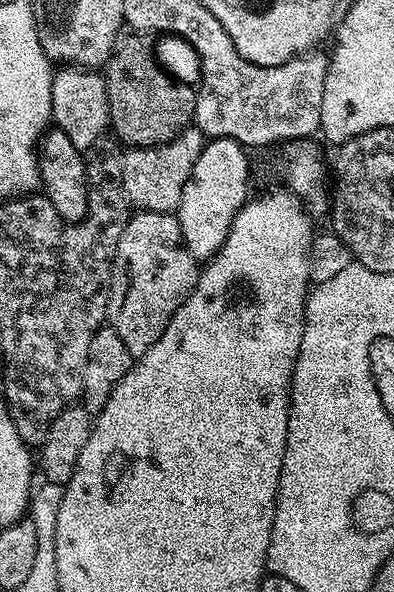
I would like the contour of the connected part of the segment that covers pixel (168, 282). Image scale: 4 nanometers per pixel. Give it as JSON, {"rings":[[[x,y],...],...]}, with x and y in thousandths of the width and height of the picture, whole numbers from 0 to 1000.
{"rings":[[[348,355],[343,361],[310,387],[294,409],[294,426],[284,431],[284,483],[274,486],[269,539],[299,563],[299,569],[310,569],[320,590],[330,590],[335,601],[353,603],[396,581],[401,569],[411,569],[421,549],[431,549],[447,524],[467,514],[472,502],[482,502],[510,453],[482,427],[482,421],[472,421],[462,400],[462,380],[439,358]]]}

